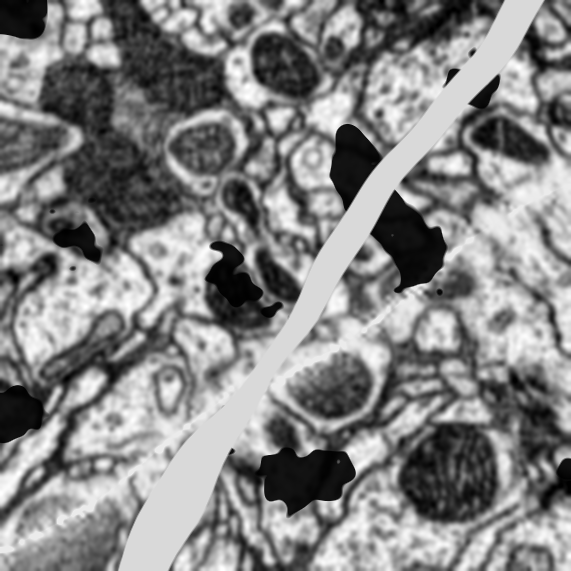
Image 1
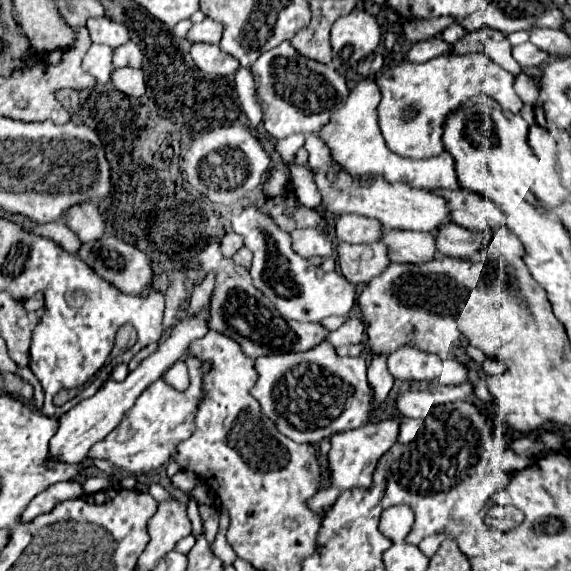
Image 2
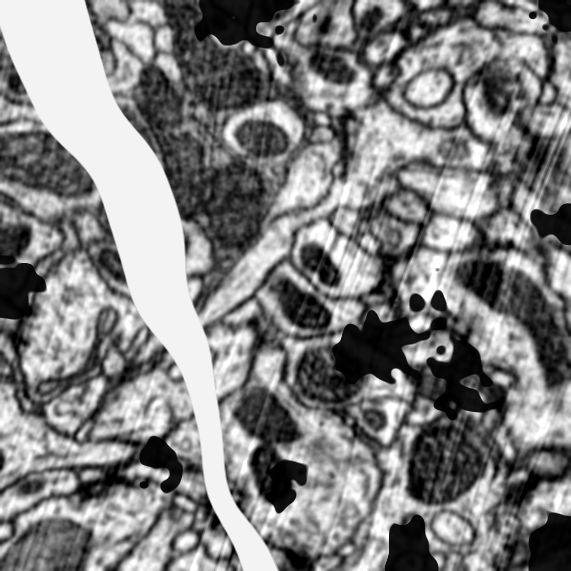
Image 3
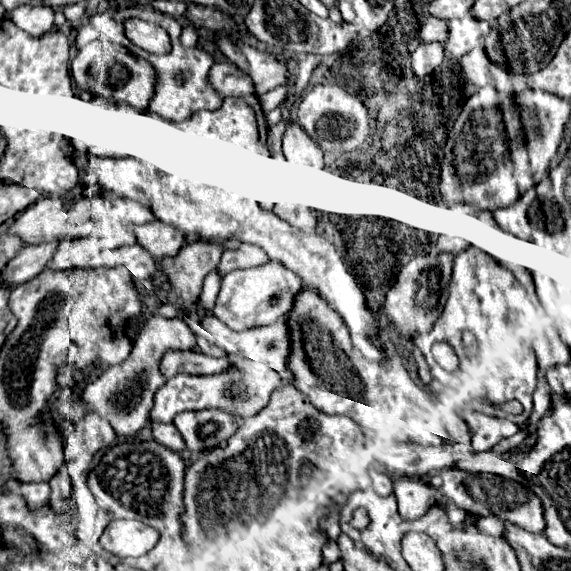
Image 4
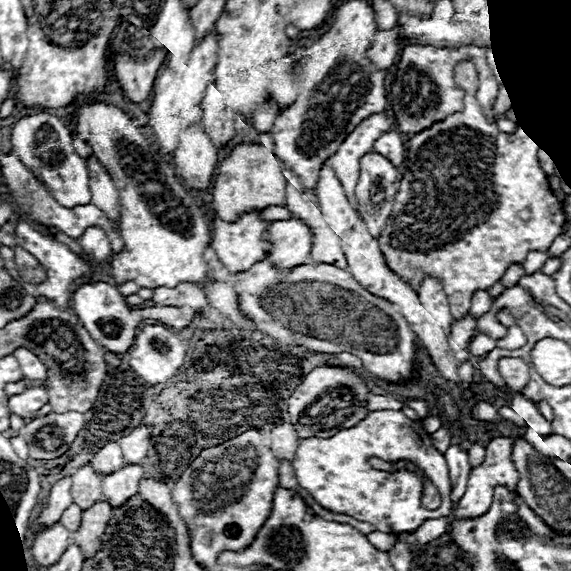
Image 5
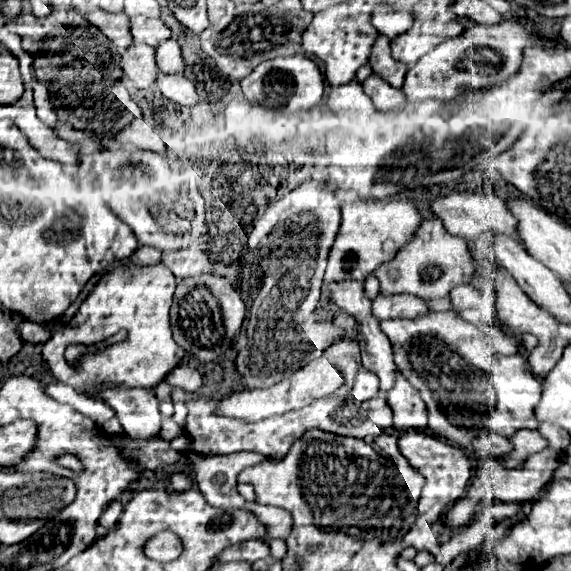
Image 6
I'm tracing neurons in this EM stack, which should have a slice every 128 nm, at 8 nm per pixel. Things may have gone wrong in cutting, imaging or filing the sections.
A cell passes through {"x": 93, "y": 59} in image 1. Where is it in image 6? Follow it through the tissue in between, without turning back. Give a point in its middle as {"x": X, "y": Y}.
{"x": 182, "y": 92}

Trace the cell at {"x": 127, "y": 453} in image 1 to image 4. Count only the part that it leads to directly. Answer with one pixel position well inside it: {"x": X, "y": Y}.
{"x": 382, "y": 397}

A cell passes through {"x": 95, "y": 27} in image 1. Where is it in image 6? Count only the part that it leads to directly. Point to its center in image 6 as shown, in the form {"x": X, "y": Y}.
{"x": 169, "y": 57}

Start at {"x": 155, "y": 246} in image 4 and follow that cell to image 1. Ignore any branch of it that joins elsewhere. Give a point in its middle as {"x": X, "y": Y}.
{"x": 323, "y": 204}

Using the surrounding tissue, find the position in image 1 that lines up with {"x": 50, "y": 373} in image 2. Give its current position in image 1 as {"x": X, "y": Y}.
{"x": 34, "y": 349}

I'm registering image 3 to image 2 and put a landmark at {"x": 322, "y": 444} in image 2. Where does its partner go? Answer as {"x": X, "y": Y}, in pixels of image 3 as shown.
{"x": 345, "y": 420}

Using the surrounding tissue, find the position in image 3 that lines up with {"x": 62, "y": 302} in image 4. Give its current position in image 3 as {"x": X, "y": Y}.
{"x": 514, "y": 297}

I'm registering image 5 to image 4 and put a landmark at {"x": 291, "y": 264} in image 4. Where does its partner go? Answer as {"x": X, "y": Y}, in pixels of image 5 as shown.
{"x": 252, "y": 303}

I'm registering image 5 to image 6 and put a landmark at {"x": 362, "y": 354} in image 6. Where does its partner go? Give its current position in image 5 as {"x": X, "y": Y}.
{"x": 337, "y": 178}

